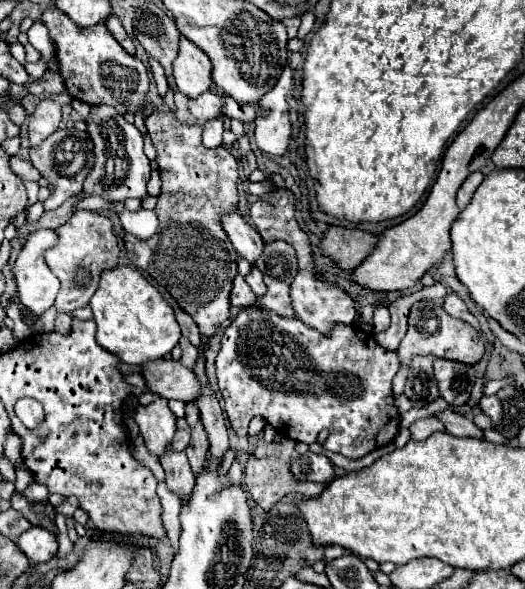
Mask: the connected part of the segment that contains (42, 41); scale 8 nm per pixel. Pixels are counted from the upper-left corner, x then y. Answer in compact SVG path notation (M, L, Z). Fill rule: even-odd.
M34 21L34 25L28 29L28 41L30 45L34 45L40 53L42 53L42 59L44 61L50 61L54 57L52 53L52 41L50 41L50 35L48 35L48 29L42 21Z

